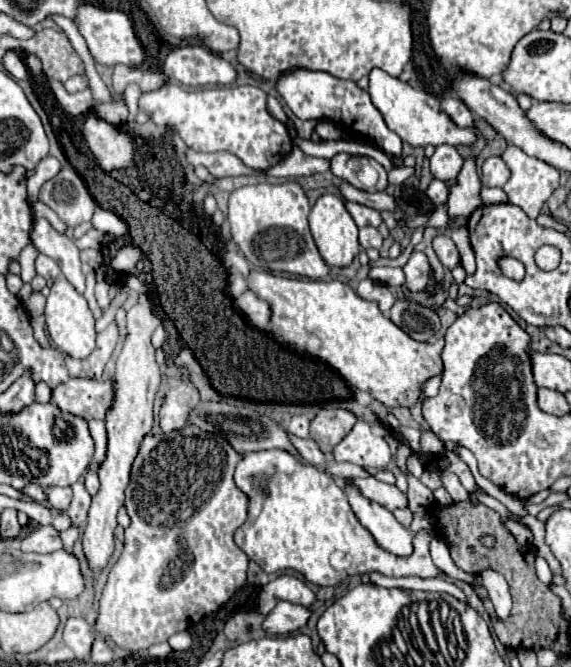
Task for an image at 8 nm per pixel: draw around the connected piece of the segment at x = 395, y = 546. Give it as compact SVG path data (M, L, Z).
M345 479L345 493L349 497L349 505L353 513L357 515L359 523L375 537L375 541L393 555L409 555L413 551L411 539L413 533L419 529L431 529L431 513L415 513L411 525L408 528L397 523L391 511L385 511L379 503L373 503L371 499L365 499L349 479Z

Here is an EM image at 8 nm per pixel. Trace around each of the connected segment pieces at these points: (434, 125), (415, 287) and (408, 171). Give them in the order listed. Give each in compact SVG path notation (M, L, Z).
M373 69L369 73L369 95L373 105L381 111L387 127L395 131L405 143L411 147L427 147L427 145L453 145L453 147L473 147L479 139L477 131L473 127L457 127L449 115L441 111L441 101L437 95L431 95L423 89L415 89L409 83L399 81L397 77L387 75L381 69Z
M413 251L413 255L409 257L409 261L403 267L405 275L407 275L407 287L409 291L423 291L429 283L429 275L431 275L431 267L429 261L425 257L425 253L421 251Z
M394 167L388 172L388 181L393 185L402 185L409 177L415 173L414 167Z

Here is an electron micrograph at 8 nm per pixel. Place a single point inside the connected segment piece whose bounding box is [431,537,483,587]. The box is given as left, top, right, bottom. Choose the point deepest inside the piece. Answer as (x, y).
(439, 551)

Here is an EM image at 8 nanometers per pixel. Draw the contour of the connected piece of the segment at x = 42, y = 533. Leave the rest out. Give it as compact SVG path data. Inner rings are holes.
M39 525L37 531L33 531L23 539L21 549L33 553L53 553L57 549L63 549L63 543L59 531L53 525Z

